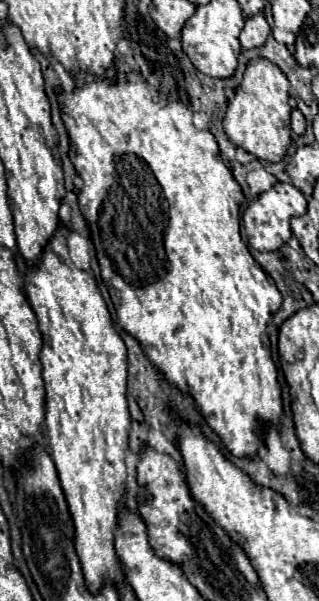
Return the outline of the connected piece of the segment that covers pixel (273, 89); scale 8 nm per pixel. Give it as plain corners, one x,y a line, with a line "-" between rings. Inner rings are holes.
252,60
244,72
244,80
236,90
234,100
228,104
224,130
228,138
244,148
246,152
254,154
258,160
266,162
280,162
286,156
286,150
292,142
292,128
290,128
290,104
288,104
288,90
290,82
282,74
282,70
272,64
270,60

